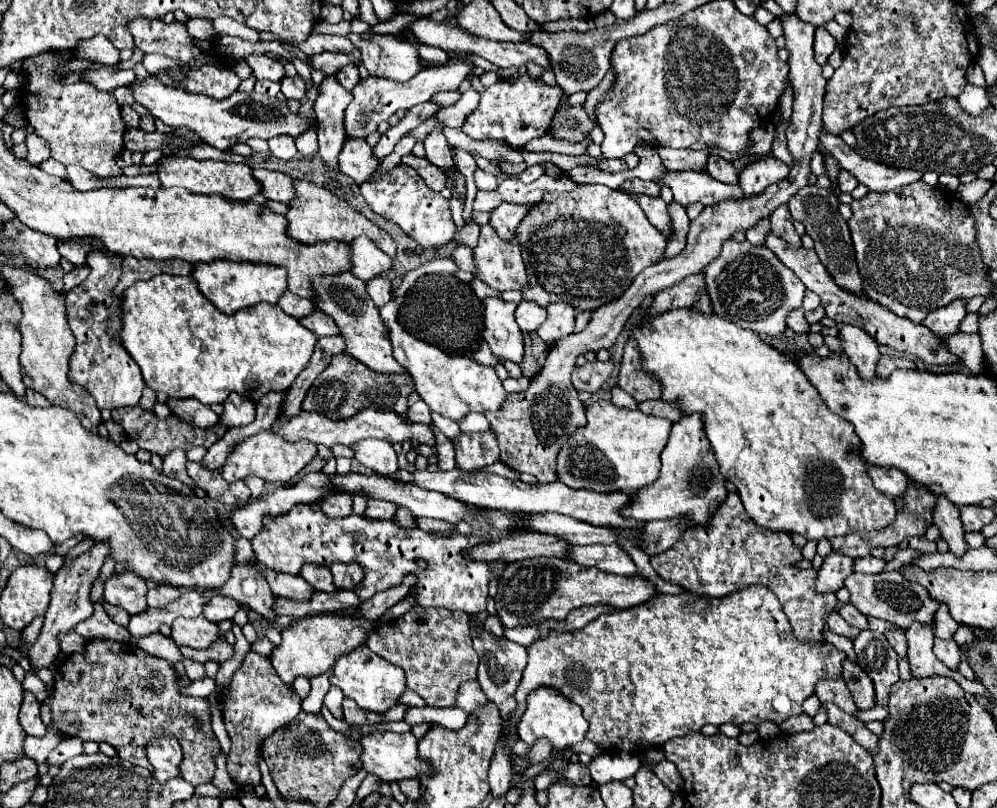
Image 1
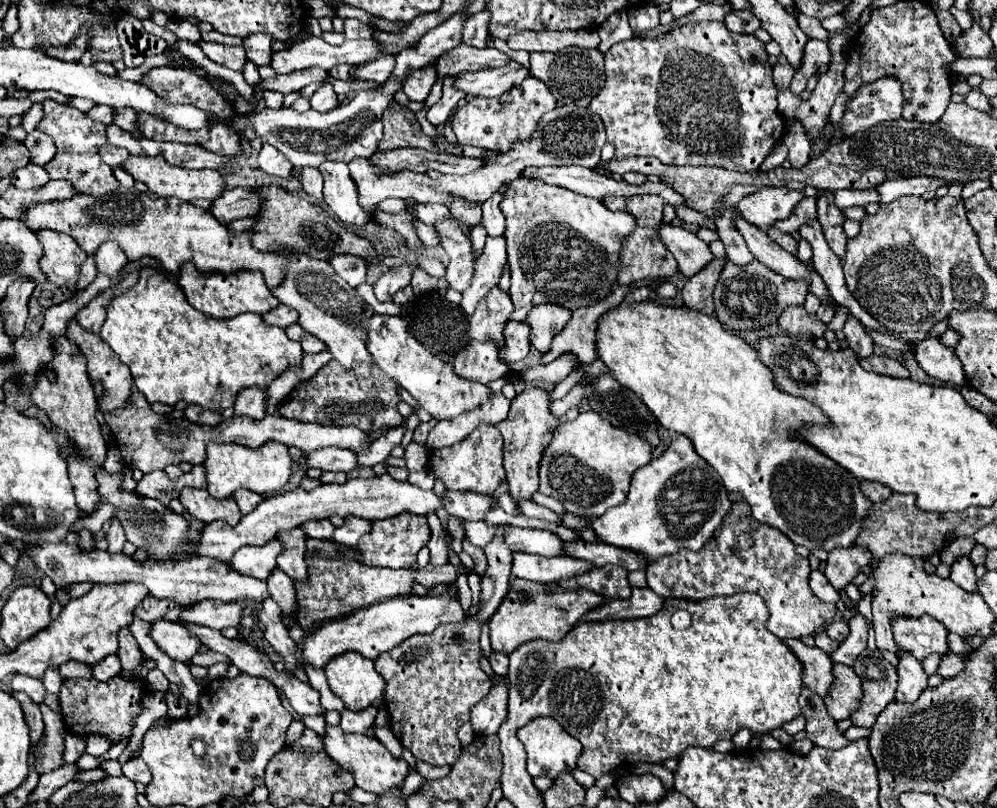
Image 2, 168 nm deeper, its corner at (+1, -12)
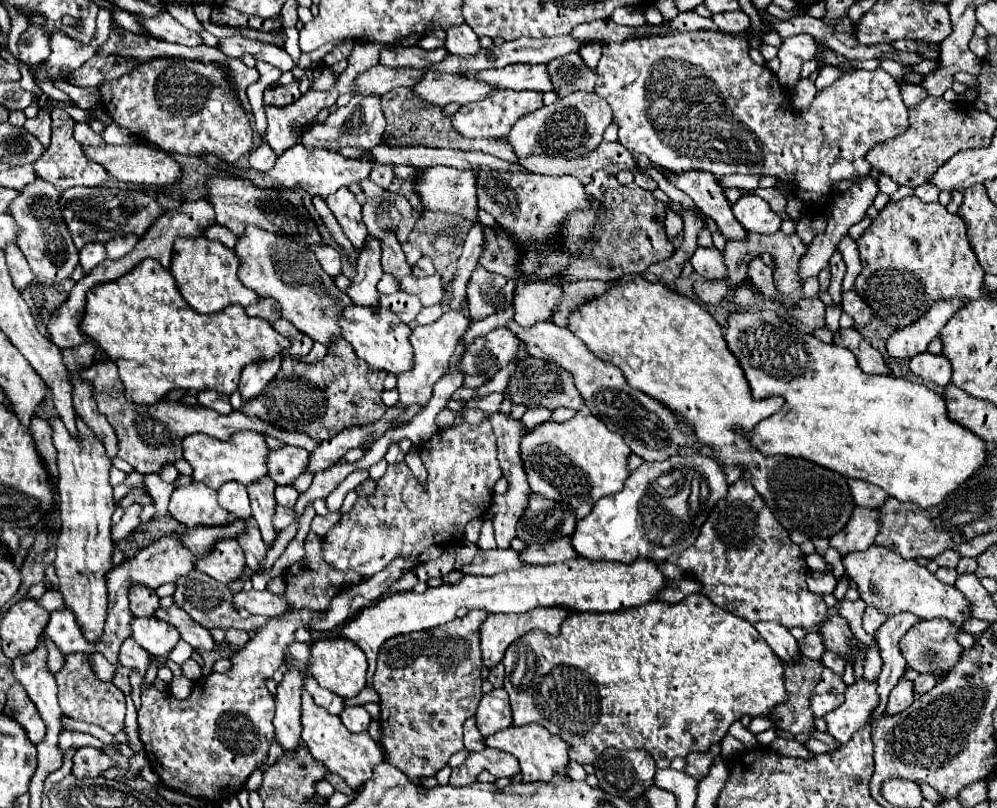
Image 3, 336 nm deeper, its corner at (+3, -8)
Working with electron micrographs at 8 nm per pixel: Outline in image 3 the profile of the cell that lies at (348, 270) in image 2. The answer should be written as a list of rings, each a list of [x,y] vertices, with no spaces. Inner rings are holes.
[[[314,245],[312,251],[314,251],[320,267],[322,267],[328,275],[340,275],[340,273],[342,273],[342,259],[340,259],[340,253],[338,253],[334,247]]]

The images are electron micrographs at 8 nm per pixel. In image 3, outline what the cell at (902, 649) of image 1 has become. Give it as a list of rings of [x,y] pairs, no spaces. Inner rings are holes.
[[[870,545],[866,551],[844,555],[842,565],[846,569],[846,575],[858,585],[860,599],[864,599],[866,605],[886,611],[888,615],[910,611],[922,619],[946,617],[958,627],[962,627],[964,621],[970,617],[970,605],[956,587],[940,583],[926,567],[918,565],[916,561],[906,561],[886,547]]]

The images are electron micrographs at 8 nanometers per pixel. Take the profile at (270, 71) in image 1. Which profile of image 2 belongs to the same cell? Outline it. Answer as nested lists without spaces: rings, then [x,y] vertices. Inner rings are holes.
[[[200,43],[200,47],[204,49],[204,53],[220,63],[220,65],[226,65],[234,71],[244,71],[244,65],[248,61],[246,57],[246,49],[244,47],[230,47],[230,45],[220,45],[220,43]]]

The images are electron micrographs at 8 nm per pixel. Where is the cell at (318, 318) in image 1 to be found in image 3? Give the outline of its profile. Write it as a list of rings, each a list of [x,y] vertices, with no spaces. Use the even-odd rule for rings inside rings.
[[[278,319],[274,323],[274,329],[290,339],[292,345],[286,349],[288,355],[308,355],[308,351],[312,349],[312,339],[308,335],[302,335],[298,329],[290,327],[290,323],[286,323],[286,319]]]

